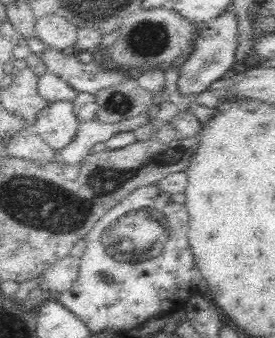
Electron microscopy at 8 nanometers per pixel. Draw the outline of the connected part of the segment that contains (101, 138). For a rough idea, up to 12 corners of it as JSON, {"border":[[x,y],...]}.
{"border":[[154,112],[117,123],[97,119],[78,123],[75,139],[55,162],[75,165],[98,144],[119,132],[134,131],[152,121]]}

